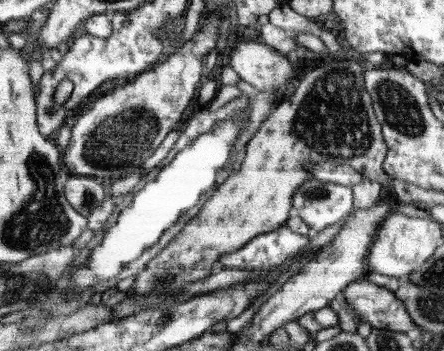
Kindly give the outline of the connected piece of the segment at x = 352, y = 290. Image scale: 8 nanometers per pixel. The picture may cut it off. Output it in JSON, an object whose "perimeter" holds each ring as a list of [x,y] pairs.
{"perimeter":[[[361,278],[343,290],[343,301],[359,320],[367,320],[372,328],[421,335],[422,328],[415,325],[405,303],[386,287],[376,286]]]}

